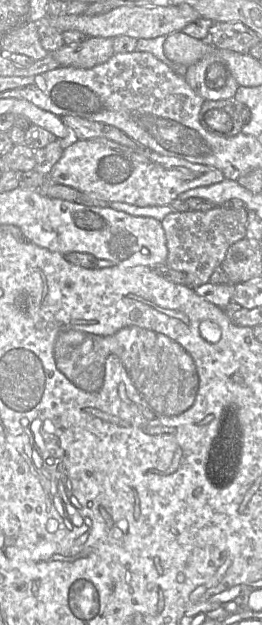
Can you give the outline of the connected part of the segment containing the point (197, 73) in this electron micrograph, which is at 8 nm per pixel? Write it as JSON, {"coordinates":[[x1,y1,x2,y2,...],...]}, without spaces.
{"coordinates":[[207,54,188,66,185,79,207,101,234,98,239,87,229,66,218,54]]}

